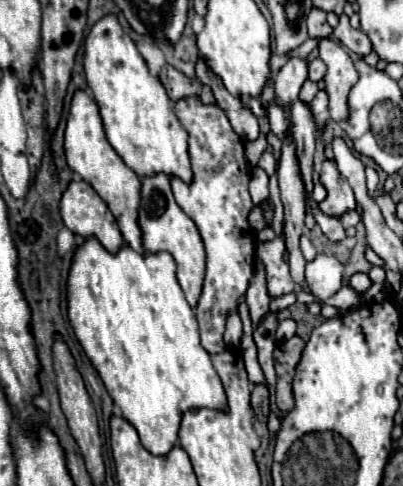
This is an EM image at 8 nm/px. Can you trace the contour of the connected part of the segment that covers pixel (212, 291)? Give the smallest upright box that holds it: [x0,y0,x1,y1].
[171,96,255,354]

